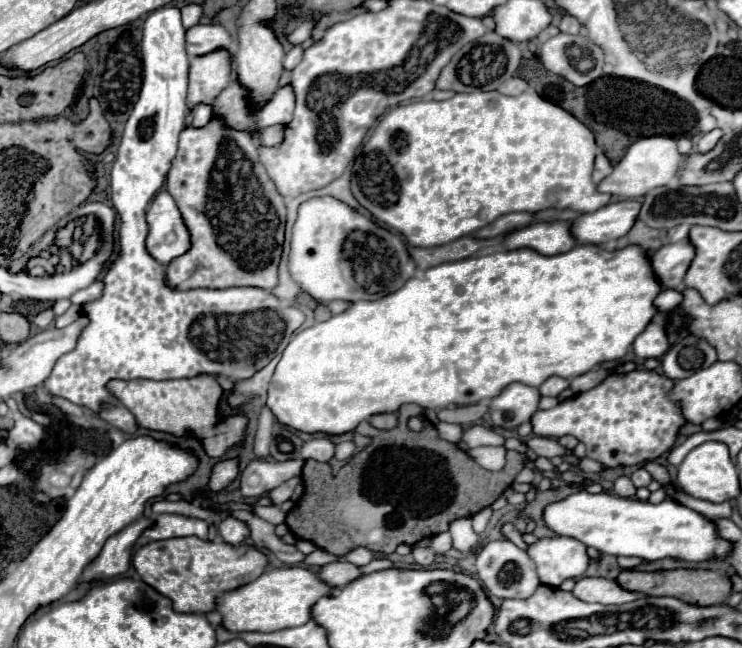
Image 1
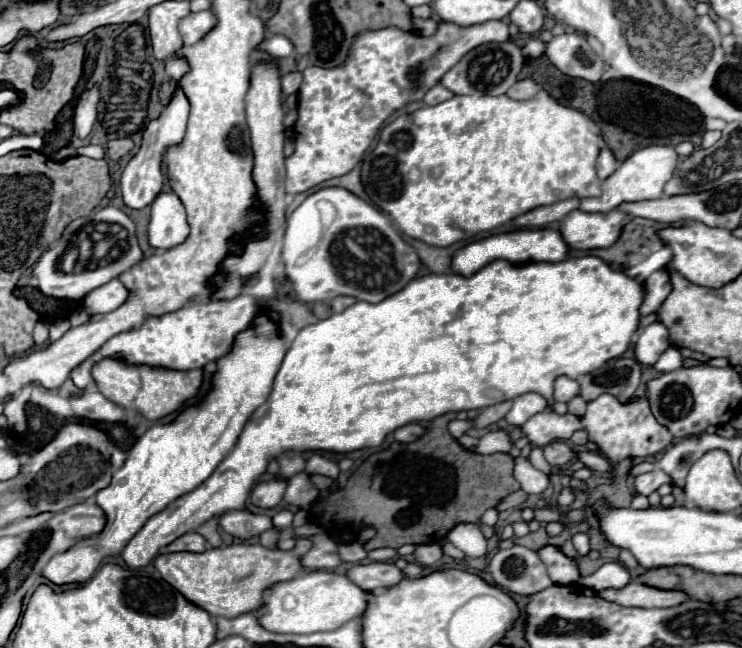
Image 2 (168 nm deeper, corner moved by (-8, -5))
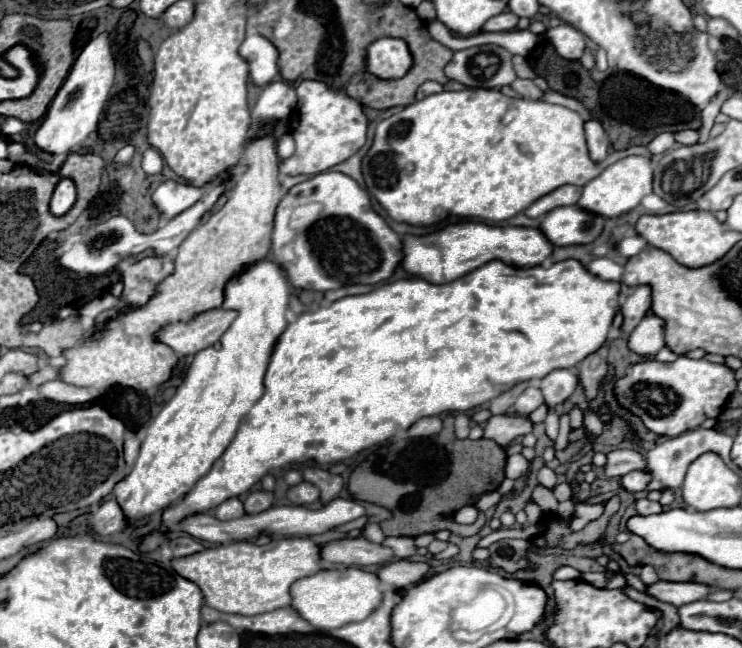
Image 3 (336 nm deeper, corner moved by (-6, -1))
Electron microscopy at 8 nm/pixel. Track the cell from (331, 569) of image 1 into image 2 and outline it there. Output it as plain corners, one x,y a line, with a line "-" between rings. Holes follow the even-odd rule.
370,562
370,564
358,564
348,572
348,578
362,586
366,592
374,592
380,588
390,588
396,586
402,578
402,570
394,564
388,562

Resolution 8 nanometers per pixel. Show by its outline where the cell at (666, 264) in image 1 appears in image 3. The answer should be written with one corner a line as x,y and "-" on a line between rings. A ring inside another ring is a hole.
646,284
636,286
630,292
628,300
630,302
624,302
624,306
622,306
622,316
624,316
622,330
624,332
632,332
638,326
638,322
650,312
650,306
652,306
652,290
650,290
650,286
646,286

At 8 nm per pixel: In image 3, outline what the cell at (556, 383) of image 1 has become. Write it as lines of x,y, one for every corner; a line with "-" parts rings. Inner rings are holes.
554,370
548,376
544,376
538,382
544,400
548,406
556,406
560,402
564,402
578,386
578,374
576,370

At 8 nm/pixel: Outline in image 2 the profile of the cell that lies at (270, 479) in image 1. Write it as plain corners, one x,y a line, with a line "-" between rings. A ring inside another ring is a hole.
272,478
268,482
258,482
250,494
250,500
258,508
274,508
280,504
286,490
286,482

